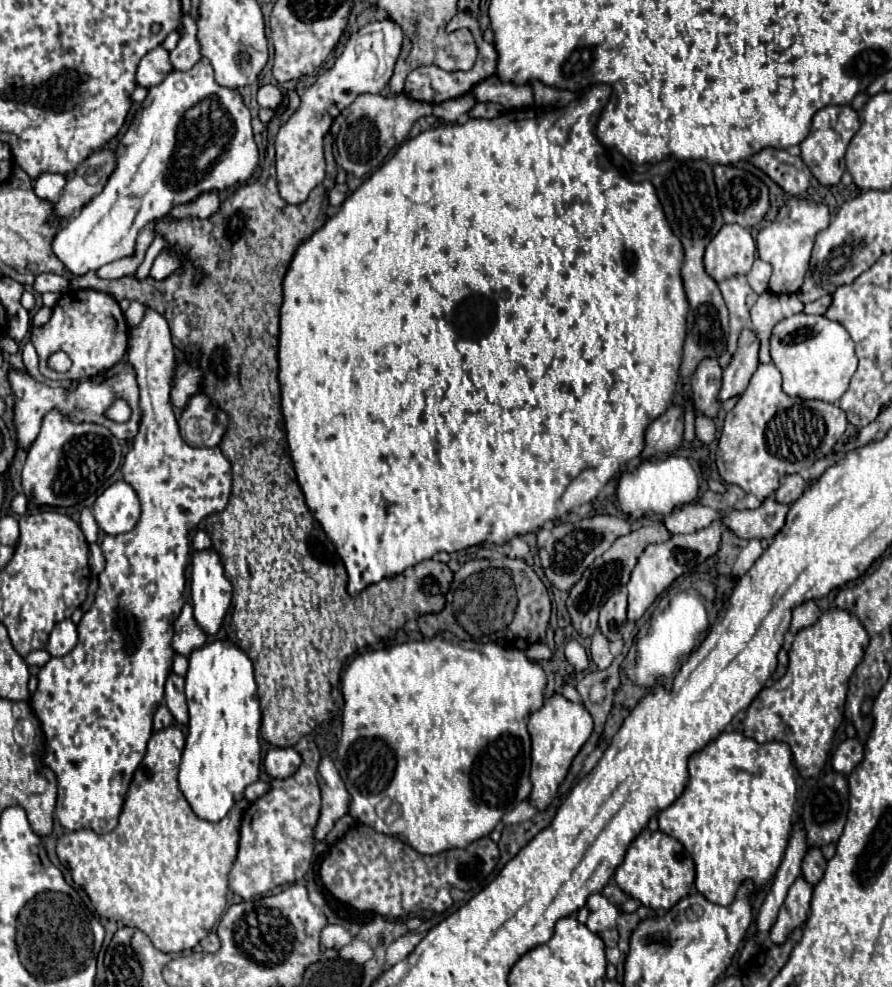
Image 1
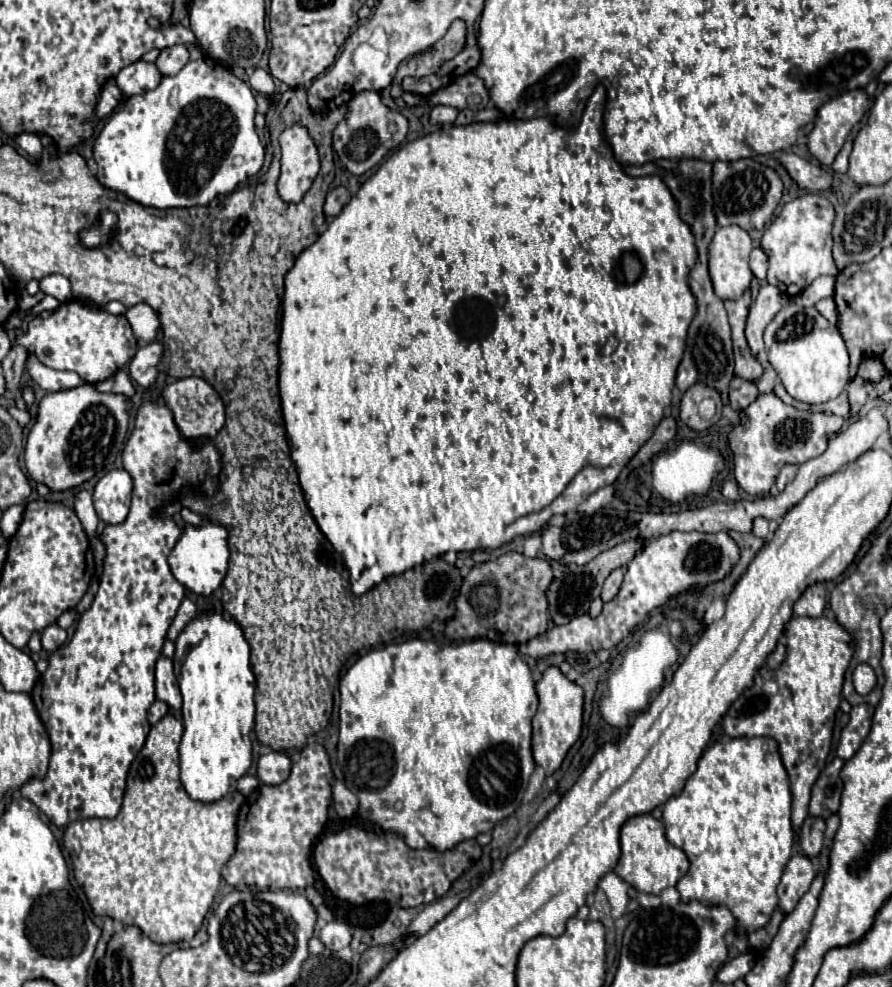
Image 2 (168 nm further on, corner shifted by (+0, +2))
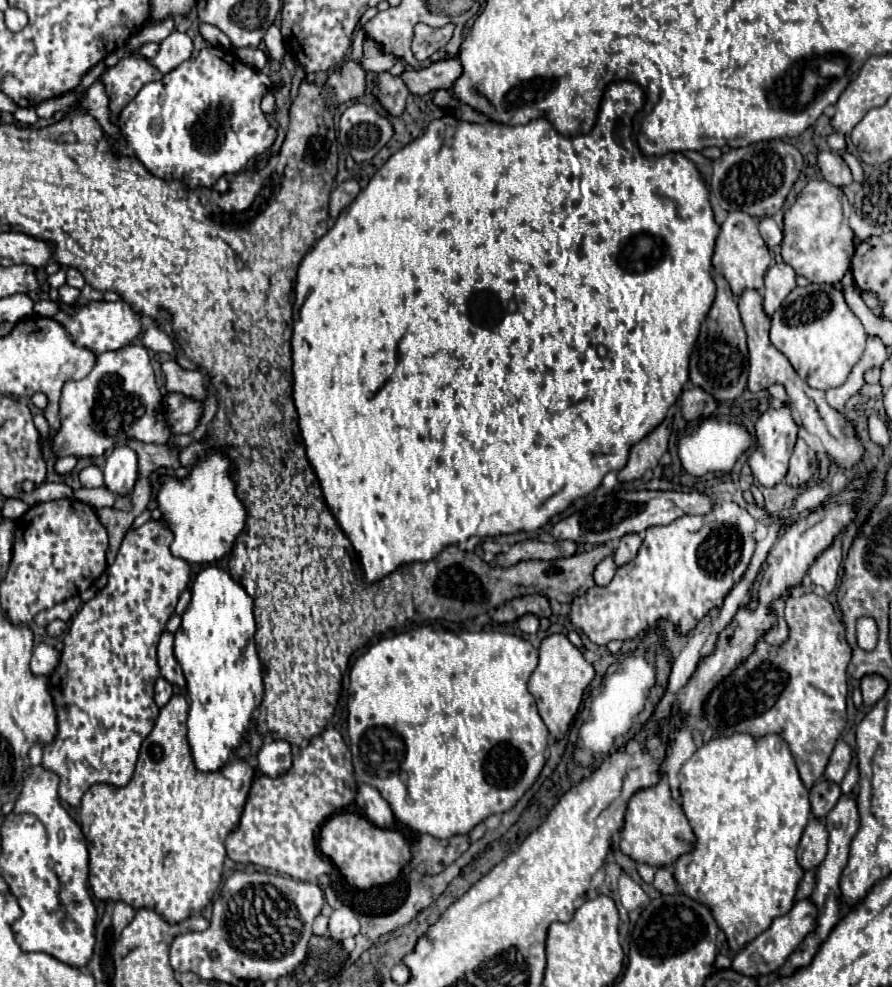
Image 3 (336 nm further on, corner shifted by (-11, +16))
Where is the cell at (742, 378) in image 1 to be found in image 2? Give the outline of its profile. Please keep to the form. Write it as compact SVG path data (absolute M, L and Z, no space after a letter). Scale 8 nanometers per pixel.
M771 284L761 286L755 304L749 310L747 328L745 328L745 338L753 356L757 356L759 350L763 350L763 330L773 320L773 316L781 310L781 306L783 306L781 290L777 290Z

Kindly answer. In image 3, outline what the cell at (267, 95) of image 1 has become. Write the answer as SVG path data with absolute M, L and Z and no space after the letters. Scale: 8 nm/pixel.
M268 26L268 32L264 34L264 44L270 54L270 60L284 60L284 38L278 30L278 26Z

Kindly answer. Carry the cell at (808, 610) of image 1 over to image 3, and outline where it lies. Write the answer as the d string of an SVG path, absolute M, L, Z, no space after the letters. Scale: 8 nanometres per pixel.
M836 536L836 540L810 564L808 578L812 584L822 586L826 592L832 592L838 580L838 568L842 564L842 538Z

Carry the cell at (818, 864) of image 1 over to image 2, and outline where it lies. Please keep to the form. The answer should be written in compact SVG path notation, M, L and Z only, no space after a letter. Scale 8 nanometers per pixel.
M807 818L801 828L801 854L807 858L817 858L823 850L823 832L825 832L825 820L821 818Z

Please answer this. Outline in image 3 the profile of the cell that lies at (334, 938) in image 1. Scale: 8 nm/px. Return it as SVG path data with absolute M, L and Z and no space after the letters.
M346 905L334 910L330 916L328 932L332 940L344 940L348 936L356 936L360 932L358 913L350 910L350 907Z

